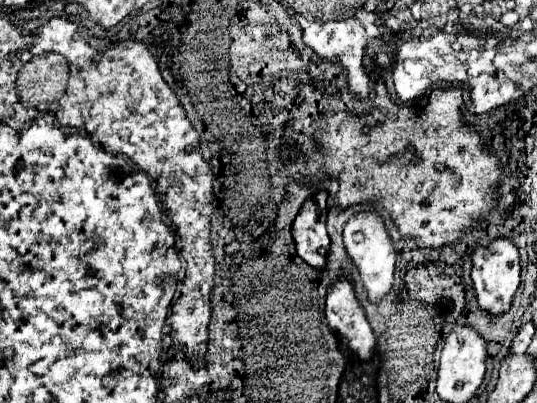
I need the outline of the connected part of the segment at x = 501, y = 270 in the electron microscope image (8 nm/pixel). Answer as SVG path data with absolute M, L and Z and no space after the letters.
M495 238L487 246L475 246L471 254L471 280L479 300L479 308L487 314L503 314L509 310L513 294L519 288L519 250L509 238Z

